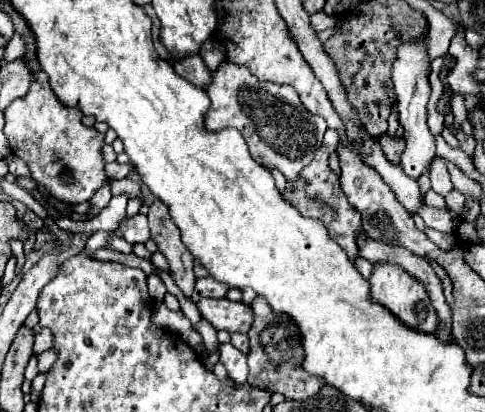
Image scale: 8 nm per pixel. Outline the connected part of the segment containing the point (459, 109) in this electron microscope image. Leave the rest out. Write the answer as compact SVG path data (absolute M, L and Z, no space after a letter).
M448 88L448 91L451 96L451 110L454 115L453 125L456 128L461 128L461 124L468 117L466 108L464 105L464 100L460 95L458 95L457 93L454 93L454 91L452 91L450 88Z

